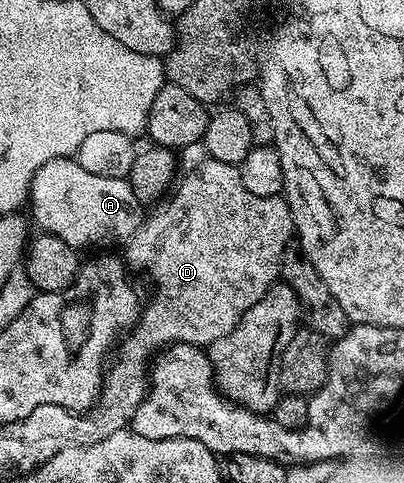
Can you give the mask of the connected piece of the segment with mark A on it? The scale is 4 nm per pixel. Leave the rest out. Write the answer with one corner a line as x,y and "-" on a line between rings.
72,157
53,158
43,164
33,173
27,187
27,203
33,209
33,218
41,225
40,229
46,234
54,234
74,248
128,240
143,221
141,202
137,198
140,198
138,191
125,178
95,176
95,172
87,172
87,168
83,168

